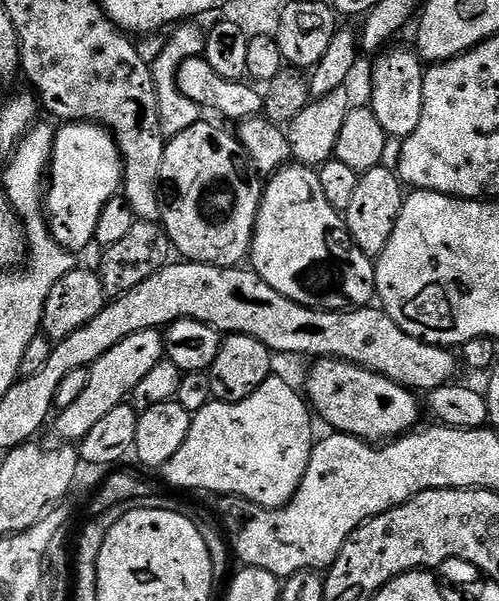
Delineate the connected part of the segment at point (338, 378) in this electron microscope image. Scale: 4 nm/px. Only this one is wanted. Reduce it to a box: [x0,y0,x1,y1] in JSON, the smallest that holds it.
[305,357,421,443]

